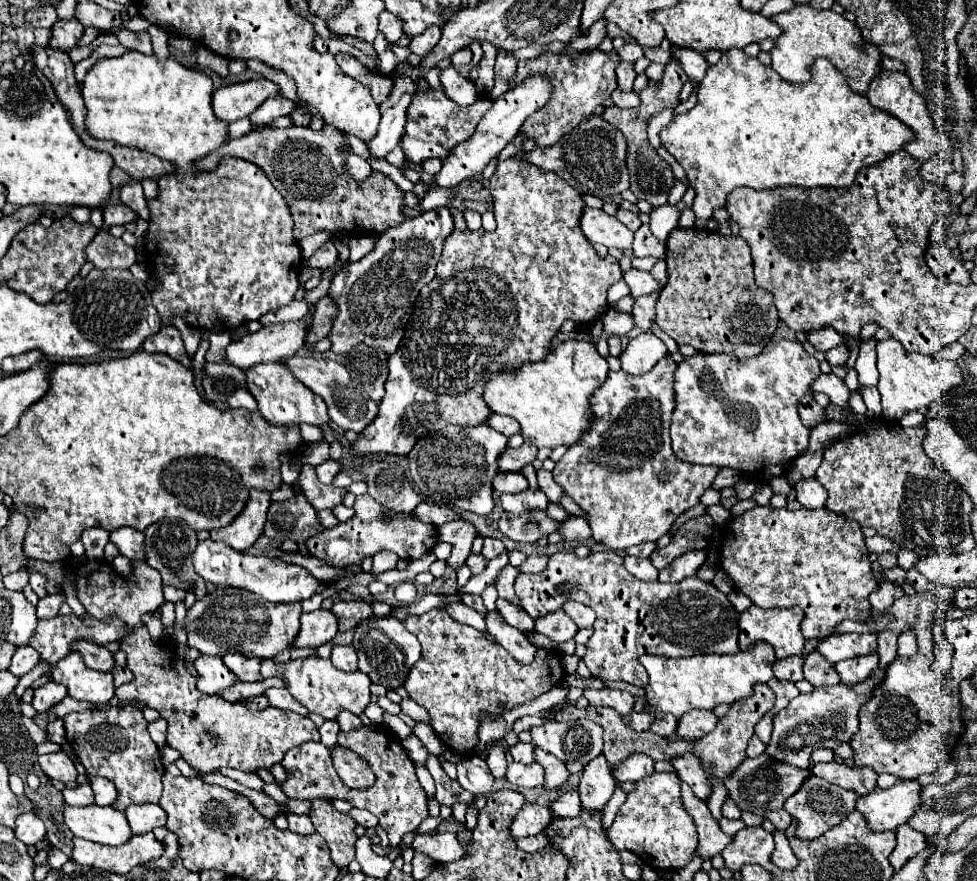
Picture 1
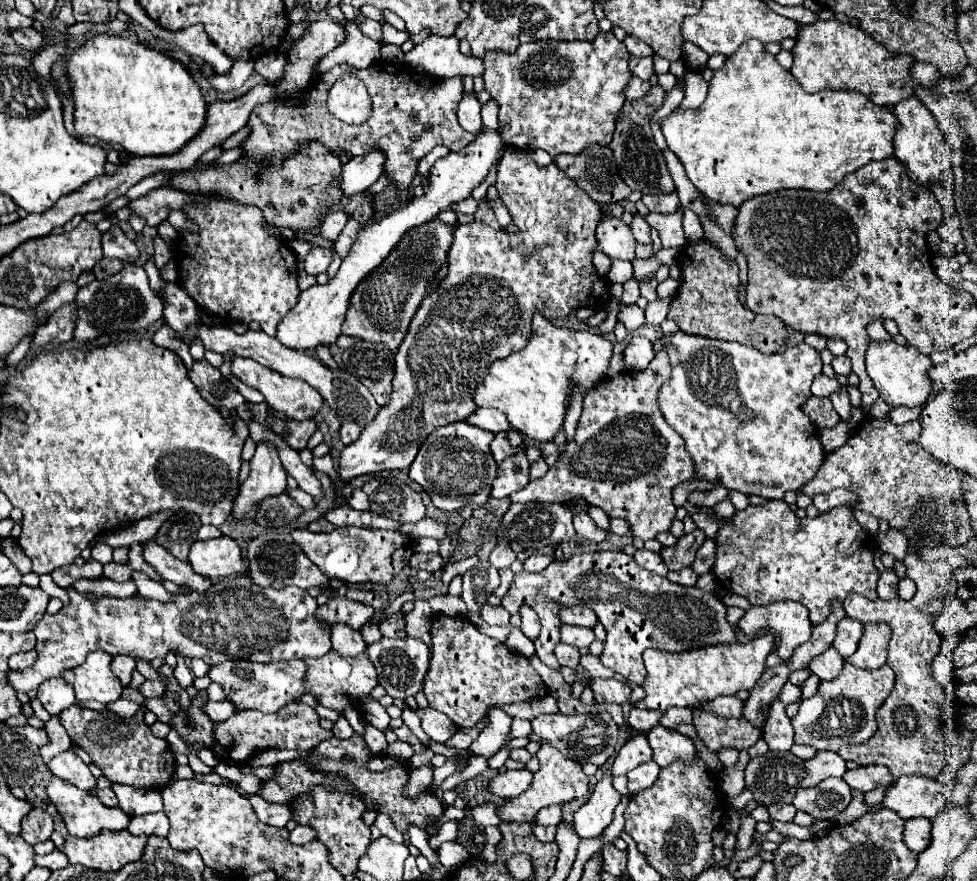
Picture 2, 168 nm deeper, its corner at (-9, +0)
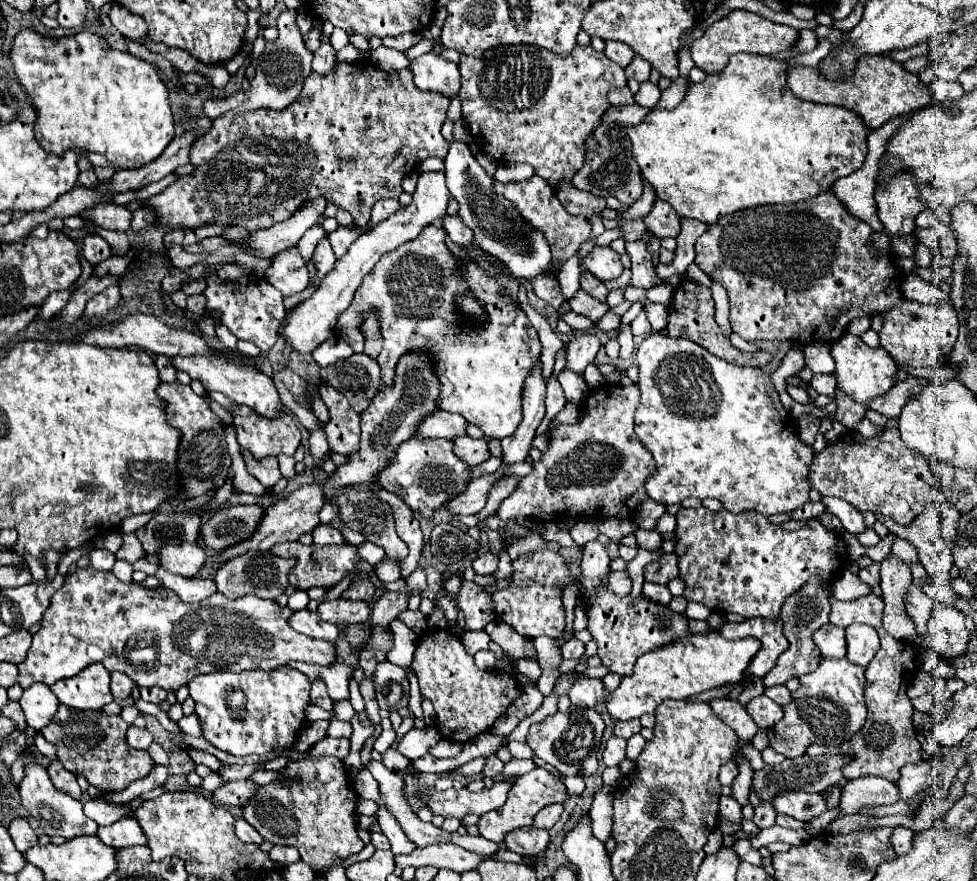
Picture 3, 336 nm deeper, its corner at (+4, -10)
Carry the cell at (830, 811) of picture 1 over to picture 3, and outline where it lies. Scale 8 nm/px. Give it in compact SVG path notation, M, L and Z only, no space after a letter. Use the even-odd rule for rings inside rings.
M787 791L787 793L781 793L779 797L773 799L773 807L777 809L777 813L791 815L799 821L811 821L813 817L827 811L827 801L821 793L809 795L809 793Z

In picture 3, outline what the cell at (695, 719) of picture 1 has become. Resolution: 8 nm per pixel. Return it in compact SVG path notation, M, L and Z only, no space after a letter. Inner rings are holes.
M713 699L709 705L711 705L713 713L723 723L727 723L729 727L733 727L737 731L741 741L751 741L753 739L759 725L749 717L749 713L745 711L745 707L741 703L729 701L729 699Z

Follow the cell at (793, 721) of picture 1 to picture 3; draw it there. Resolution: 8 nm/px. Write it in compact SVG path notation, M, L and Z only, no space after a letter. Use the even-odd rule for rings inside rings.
M823 657L819 667L799 681L799 689L791 693L793 701L783 707L783 719L769 729L769 747L785 757L801 757L807 753L807 747L821 743L825 747L841 747L855 733L861 731L865 723L865 669L851 665L847 659L829 659Z

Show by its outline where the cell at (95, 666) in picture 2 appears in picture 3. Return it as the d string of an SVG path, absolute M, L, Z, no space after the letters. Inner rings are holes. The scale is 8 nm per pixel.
M101 663L85 667L81 673L61 679L51 685L59 703L79 711L99 711L103 705L113 701L109 691L109 671Z

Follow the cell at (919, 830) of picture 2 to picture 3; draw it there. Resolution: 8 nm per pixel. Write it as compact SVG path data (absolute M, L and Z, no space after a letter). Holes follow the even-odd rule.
M895 827L893 835L891 835L891 843L893 843L895 853L897 855L909 853L909 849L913 847L913 837L915 837L915 831L911 831L907 827Z

